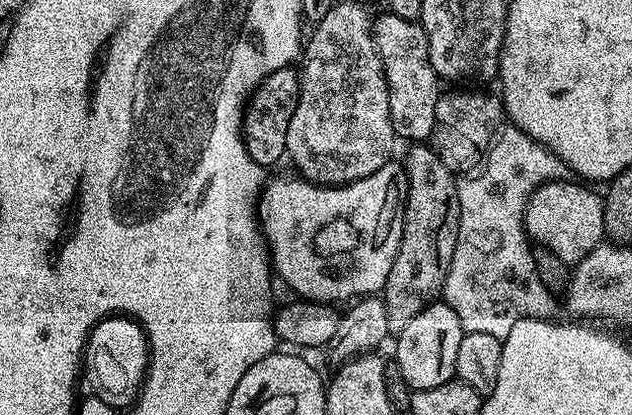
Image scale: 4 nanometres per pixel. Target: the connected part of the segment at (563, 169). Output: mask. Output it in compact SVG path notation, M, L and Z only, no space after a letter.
M514 123L500 124L483 158L472 170L458 174L457 198L460 204L459 234L452 262L442 289L442 300L461 319L464 333L493 335L500 339L507 337L521 319L530 317L550 318L552 290L538 277L534 266L533 245L524 225L524 213L530 195L539 185L549 181L561 181L568 176L567 164L552 149L546 149L525 130Z

